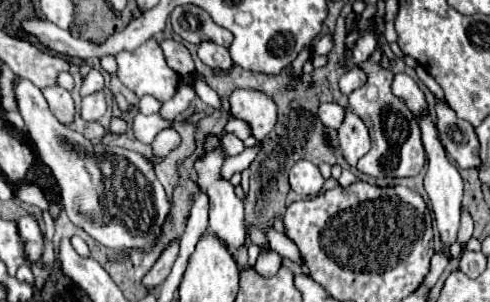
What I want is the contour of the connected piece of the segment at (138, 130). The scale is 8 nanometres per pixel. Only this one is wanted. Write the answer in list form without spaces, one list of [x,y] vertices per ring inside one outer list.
[[[137,113],[135,121],[133,121],[133,135],[141,143],[149,145],[153,141],[153,137],[159,133],[159,129],[163,129],[163,125],[167,125],[167,121],[163,121],[159,115]]]

